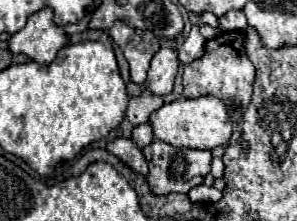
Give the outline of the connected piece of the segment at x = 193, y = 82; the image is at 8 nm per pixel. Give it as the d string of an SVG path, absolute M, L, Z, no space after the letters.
M231 32L229 34L233 38L233 46L223 46L217 44L217 40L209 40L205 46L205 54L199 60L193 60L191 64L185 64L185 72L183 72L183 96L185 98L199 98L205 94L211 94L223 102L229 102L231 98L235 98L239 102L239 110L233 112L233 118L237 120L239 114L249 106L251 102L251 88L253 88L253 80L255 80L255 68L249 62L243 42L245 42L245 34L243 32Z

